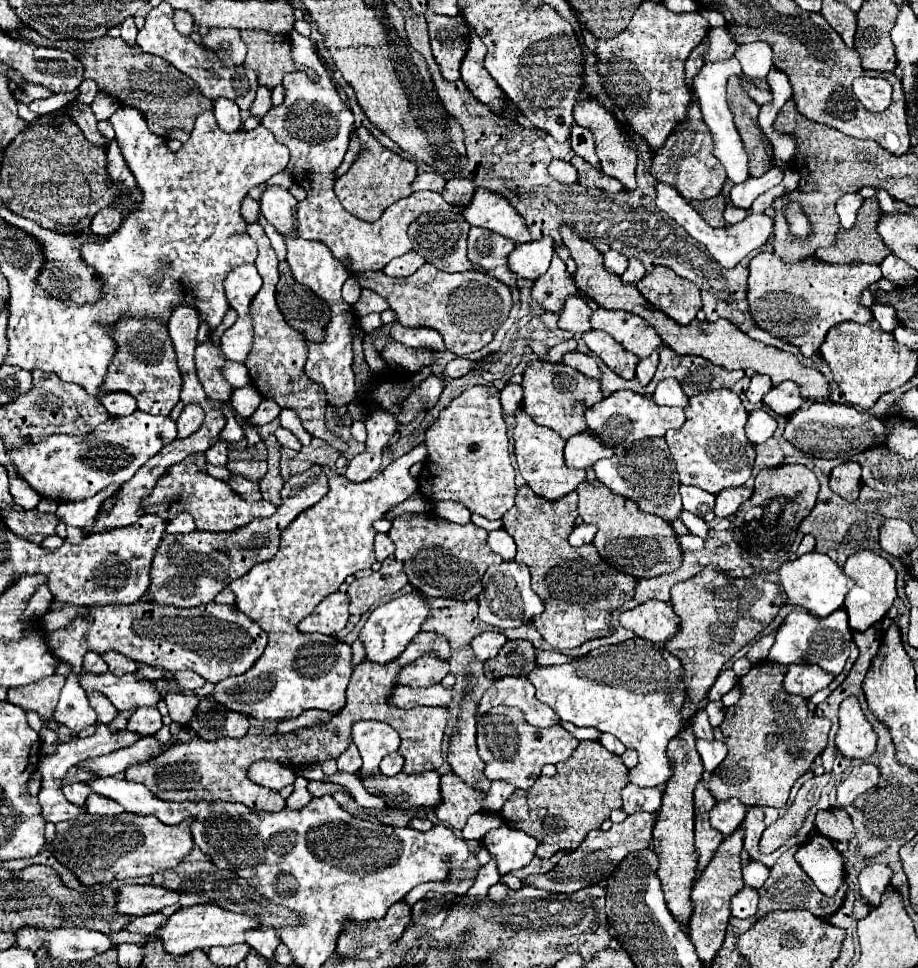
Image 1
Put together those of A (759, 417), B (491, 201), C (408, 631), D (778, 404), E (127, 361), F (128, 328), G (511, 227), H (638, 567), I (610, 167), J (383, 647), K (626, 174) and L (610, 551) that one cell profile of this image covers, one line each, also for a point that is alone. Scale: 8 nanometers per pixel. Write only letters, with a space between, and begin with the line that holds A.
A
B G
C J
D
E F
H L
I K

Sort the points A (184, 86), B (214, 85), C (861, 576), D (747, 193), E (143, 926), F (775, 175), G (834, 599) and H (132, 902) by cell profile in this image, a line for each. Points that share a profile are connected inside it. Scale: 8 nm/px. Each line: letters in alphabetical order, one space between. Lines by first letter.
A
B
C
D F
E
G
H

